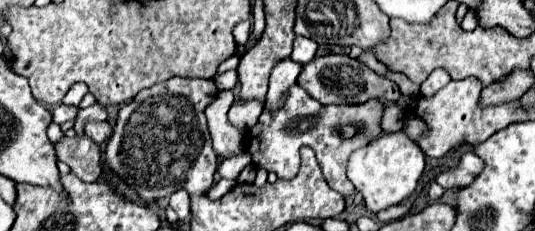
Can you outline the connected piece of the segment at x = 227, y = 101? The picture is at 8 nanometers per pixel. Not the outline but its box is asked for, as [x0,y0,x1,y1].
[206,91,244,157]

